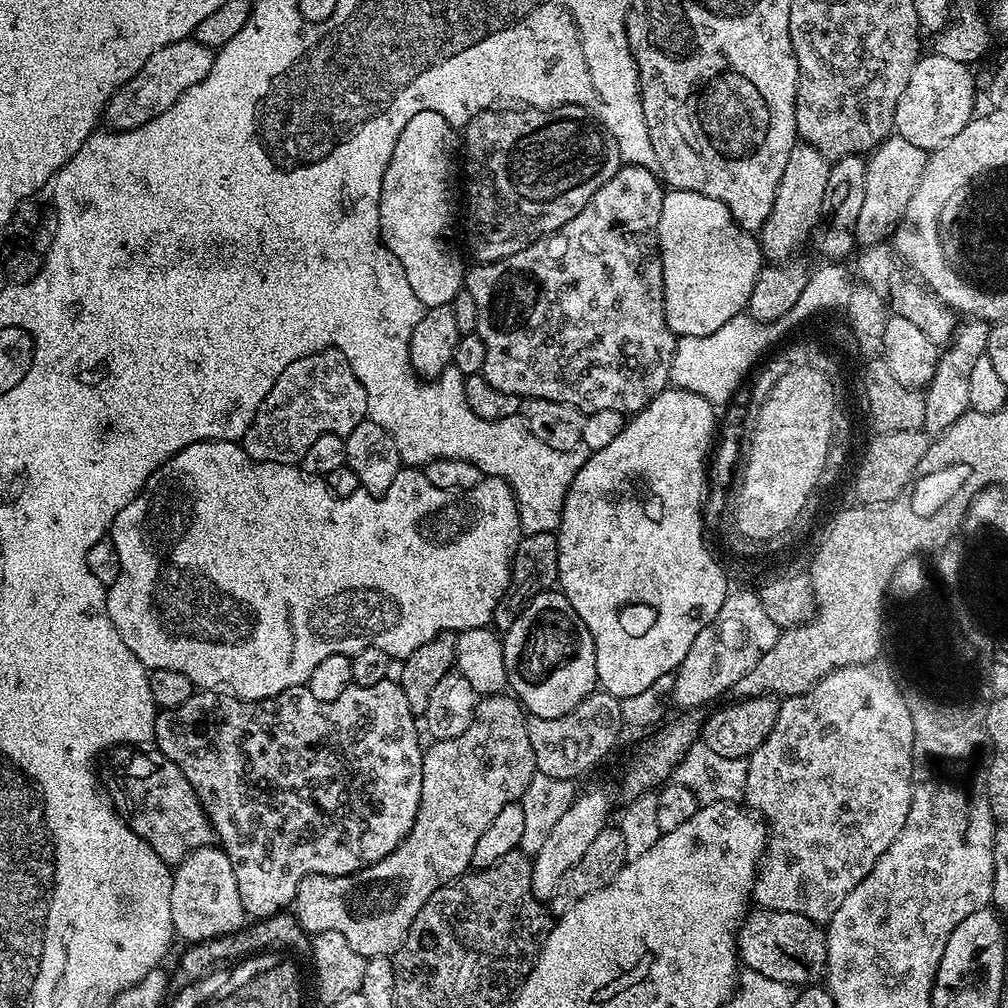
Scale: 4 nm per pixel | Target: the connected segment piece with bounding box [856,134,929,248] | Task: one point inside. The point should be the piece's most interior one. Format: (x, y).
(892, 170)

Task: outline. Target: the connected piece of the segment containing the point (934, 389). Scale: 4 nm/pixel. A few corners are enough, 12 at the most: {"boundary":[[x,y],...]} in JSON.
{"boundary":[[989,325],[957,327],[924,392],[923,431],[947,432],[970,411],[970,370]]}

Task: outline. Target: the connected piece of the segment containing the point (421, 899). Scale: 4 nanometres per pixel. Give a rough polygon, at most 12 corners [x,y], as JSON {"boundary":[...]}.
{"boundary":[[512,694],[427,745],[410,834],[302,878],[305,932],[392,956],[537,772]]}

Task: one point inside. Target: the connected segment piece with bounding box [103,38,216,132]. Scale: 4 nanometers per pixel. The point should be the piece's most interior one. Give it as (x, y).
(169, 72)

